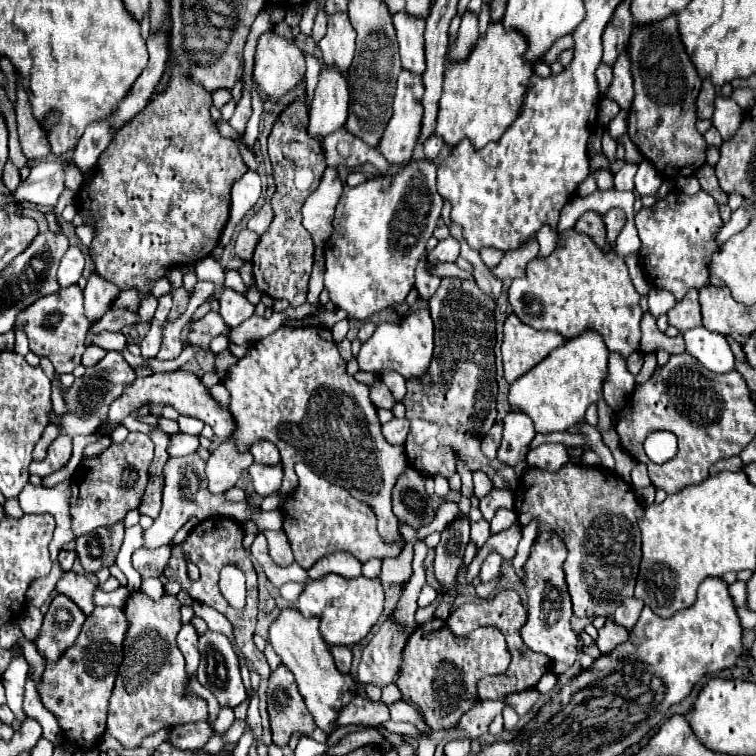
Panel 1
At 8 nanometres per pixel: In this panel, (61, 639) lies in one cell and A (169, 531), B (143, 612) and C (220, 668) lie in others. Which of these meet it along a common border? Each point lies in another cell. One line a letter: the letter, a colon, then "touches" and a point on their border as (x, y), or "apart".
A: apart
B: apart
C: apart

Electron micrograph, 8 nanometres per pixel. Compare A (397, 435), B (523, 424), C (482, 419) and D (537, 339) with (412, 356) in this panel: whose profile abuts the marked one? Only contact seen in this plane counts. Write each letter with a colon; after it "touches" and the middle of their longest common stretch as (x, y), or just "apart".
A: apart
B: apart
C: touches (432, 350)
D: apart

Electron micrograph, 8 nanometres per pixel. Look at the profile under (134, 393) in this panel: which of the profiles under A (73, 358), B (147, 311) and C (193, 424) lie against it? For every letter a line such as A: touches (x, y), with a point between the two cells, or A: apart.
A: apart
B: apart
C: touches (194, 417)

